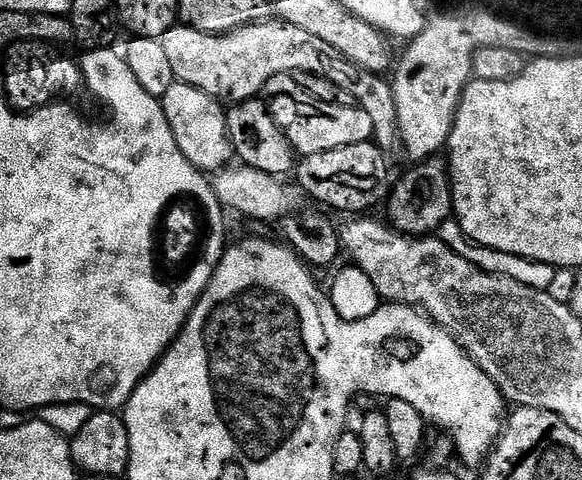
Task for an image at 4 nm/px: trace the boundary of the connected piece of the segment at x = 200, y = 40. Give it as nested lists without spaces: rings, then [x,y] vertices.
[[[264,21],[221,35],[210,35],[207,31],[176,25],[163,34],[162,40],[176,80],[201,89],[201,93],[209,93],[209,97],[224,105],[256,98],[263,86],[275,75],[304,71],[325,77],[333,81],[333,85],[341,85],[341,89],[355,98],[359,110],[373,117],[373,142],[382,151],[392,153],[391,151],[400,150],[394,86],[388,80],[386,83],[383,75],[374,75],[372,71],[361,69],[361,65],[353,65],[353,61],[333,49],[333,45],[305,33],[305,29],[297,29],[297,25]]]

